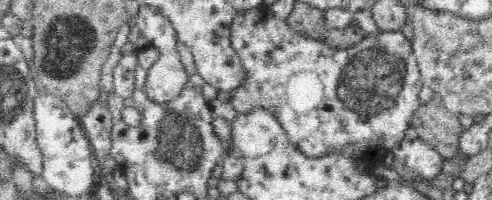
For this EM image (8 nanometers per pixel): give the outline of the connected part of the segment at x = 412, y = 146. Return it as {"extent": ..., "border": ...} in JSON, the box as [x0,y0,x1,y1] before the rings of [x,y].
{"extent":[390,138,444,184],"border":[[[402,138],[390,151],[396,161],[421,176],[427,184],[441,173],[444,158],[425,140],[416,138],[410,141]]]}

